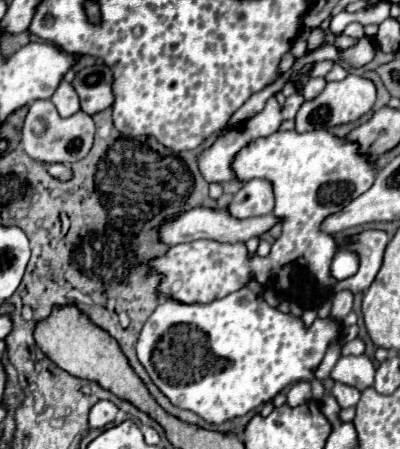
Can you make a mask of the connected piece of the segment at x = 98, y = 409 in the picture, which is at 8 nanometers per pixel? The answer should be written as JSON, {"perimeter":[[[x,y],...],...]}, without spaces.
{"perimeter":[[[100,400],[90,408],[90,426],[104,428],[106,424],[114,422],[116,414],[118,414],[118,408],[110,400]]]}

